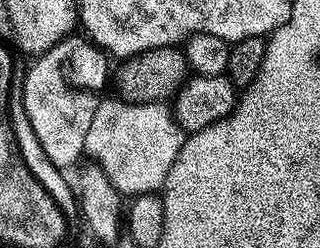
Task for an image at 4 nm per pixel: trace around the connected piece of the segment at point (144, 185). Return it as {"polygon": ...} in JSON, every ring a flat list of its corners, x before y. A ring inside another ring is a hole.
{"polygon":[[114,95,99,102,93,123,85,138,84,154,92,157,100,173,124,195,159,193,169,175,169,167,181,151,185,134,175,121,170,104,154,101,141,103]]}

